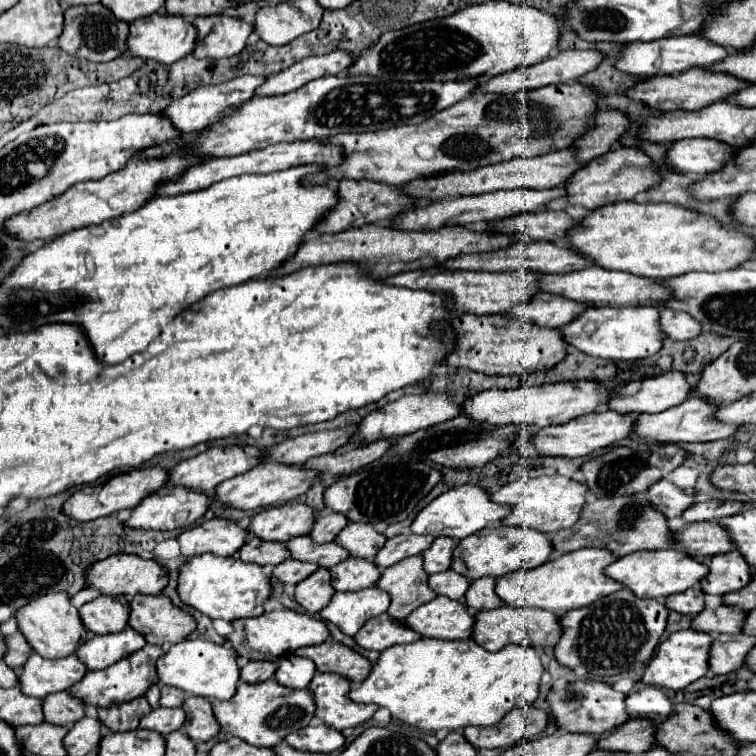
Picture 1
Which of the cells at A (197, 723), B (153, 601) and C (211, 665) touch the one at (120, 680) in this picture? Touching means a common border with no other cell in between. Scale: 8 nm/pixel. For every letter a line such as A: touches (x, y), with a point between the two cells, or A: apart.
A: apart
B: touches (155, 644)
C: touches (155, 666)

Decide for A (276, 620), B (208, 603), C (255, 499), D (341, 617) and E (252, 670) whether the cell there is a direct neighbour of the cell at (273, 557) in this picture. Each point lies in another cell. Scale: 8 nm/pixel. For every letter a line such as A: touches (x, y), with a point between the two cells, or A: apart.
A: apart
B: touches (248, 562)
C: apart
D: apart
E: apart

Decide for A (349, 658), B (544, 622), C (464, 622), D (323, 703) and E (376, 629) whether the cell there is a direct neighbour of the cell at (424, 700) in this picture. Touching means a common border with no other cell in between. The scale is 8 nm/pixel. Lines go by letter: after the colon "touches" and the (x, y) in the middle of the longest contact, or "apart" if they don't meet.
A: touches (364, 677)
B: touches (501, 648)
C: touches (445, 639)
D: touches (356, 701)
E: touches (400, 643)

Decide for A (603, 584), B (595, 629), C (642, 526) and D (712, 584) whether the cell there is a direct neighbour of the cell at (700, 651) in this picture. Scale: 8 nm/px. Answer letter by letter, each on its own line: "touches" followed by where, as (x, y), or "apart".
A: apart
B: touches (651, 656)
C: apart
D: apart

